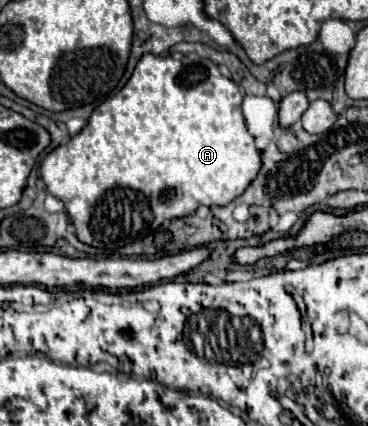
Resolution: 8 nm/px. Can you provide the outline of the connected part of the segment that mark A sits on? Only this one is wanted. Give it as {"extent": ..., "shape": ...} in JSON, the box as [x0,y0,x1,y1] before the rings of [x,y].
{"extent":[40,53,260,251],"shape":[[[150,53],[142,55],[142,59],[138,61],[132,77],[128,79],[128,83],[110,99],[106,99],[104,103],[100,103],[92,115],[86,121],[86,127],[76,133],[74,137],[70,137],[66,143],[62,143],[60,147],[56,147],[54,151],[50,151],[42,163],[40,163],[40,179],[46,185],[46,191],[50,195],[56,195],[62,203],[64,209],[76,229],[76,237],[78,241],[90,245],[90,247],[98,247],[98,249],[108,249],[108,251],[116,251],[124,245],[130,245],[134,241],[144,239],[146,235],[154,233],[164,219],[176,219],[176,217],[184,217],[194,213],[200,205],[226,205],[230,203],[234,197],[242,195],[244,189],[250,185],[250,181],[256,177],[256,173],[260,171],[260,151],[254,147],[254,137],[246,131],[244,125],[244,117],[242,117],[242,93],[238,91],[236,83],[232,83],[230,79],[226,79],[220,71],[218,65],[212,63],[210,59],[200,59],[196,55],[184,55],[174,59],[174,55],[168,57],[154,57]]]}

